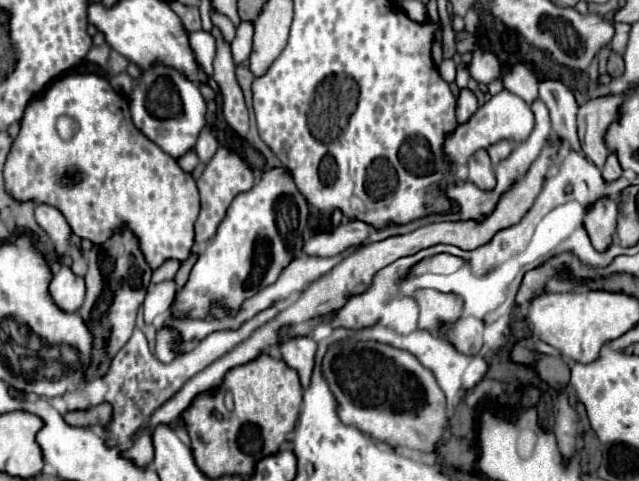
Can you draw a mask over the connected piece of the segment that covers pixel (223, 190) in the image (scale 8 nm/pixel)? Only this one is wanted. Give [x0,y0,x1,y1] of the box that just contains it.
[196,147,254,243]

